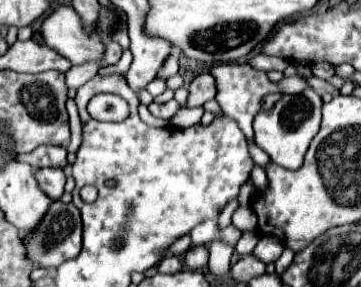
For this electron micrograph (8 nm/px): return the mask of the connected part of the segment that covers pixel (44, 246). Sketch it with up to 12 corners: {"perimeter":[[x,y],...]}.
{"perimeter":[[51,203],[23,241],[47,269],[81,251],[83,225],[73,203]]}

